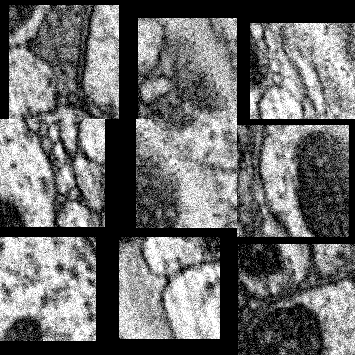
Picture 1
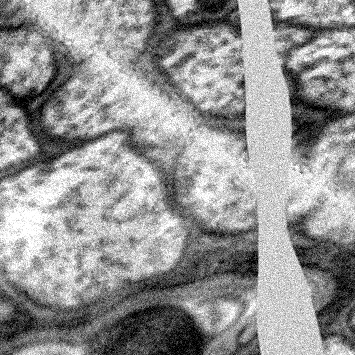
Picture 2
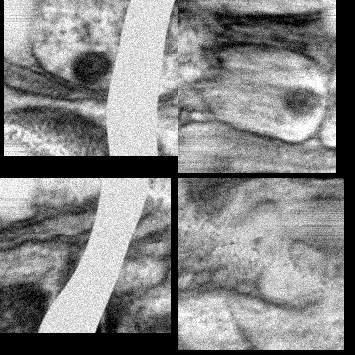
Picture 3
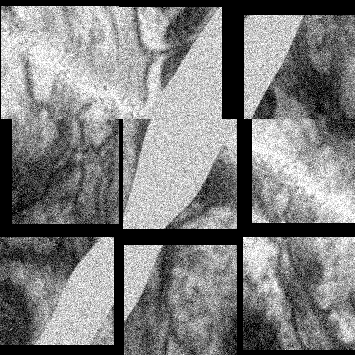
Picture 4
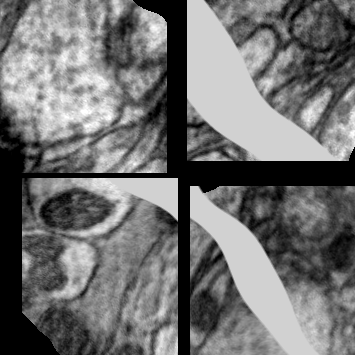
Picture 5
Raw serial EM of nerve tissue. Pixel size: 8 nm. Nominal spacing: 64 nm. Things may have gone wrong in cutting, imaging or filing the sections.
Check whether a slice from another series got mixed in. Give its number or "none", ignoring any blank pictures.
2

